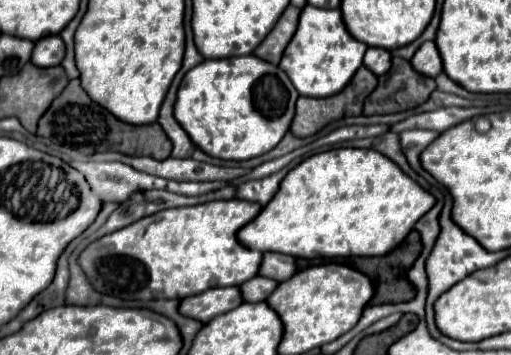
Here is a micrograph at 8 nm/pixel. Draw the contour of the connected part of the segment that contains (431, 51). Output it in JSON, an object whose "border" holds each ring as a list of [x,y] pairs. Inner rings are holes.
{"border":[[[423,42],[421,48],[413,54],[411,64],[413,64],[413,68],[415,68],[419,74],[425,74],[425,76],[431,76],[431,78],[435,78],[437,74],[443,72],[441,56],[439,56],[439,52],[437,52],[435,42]]]}

